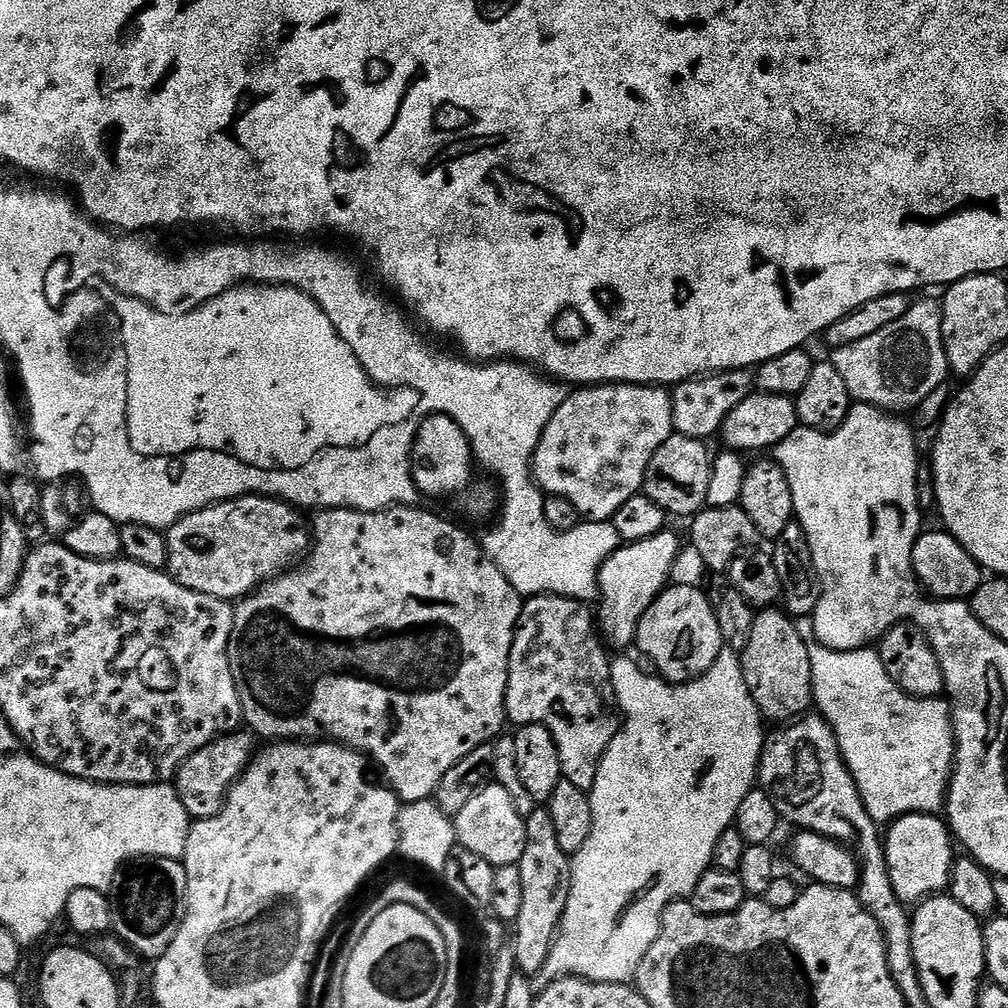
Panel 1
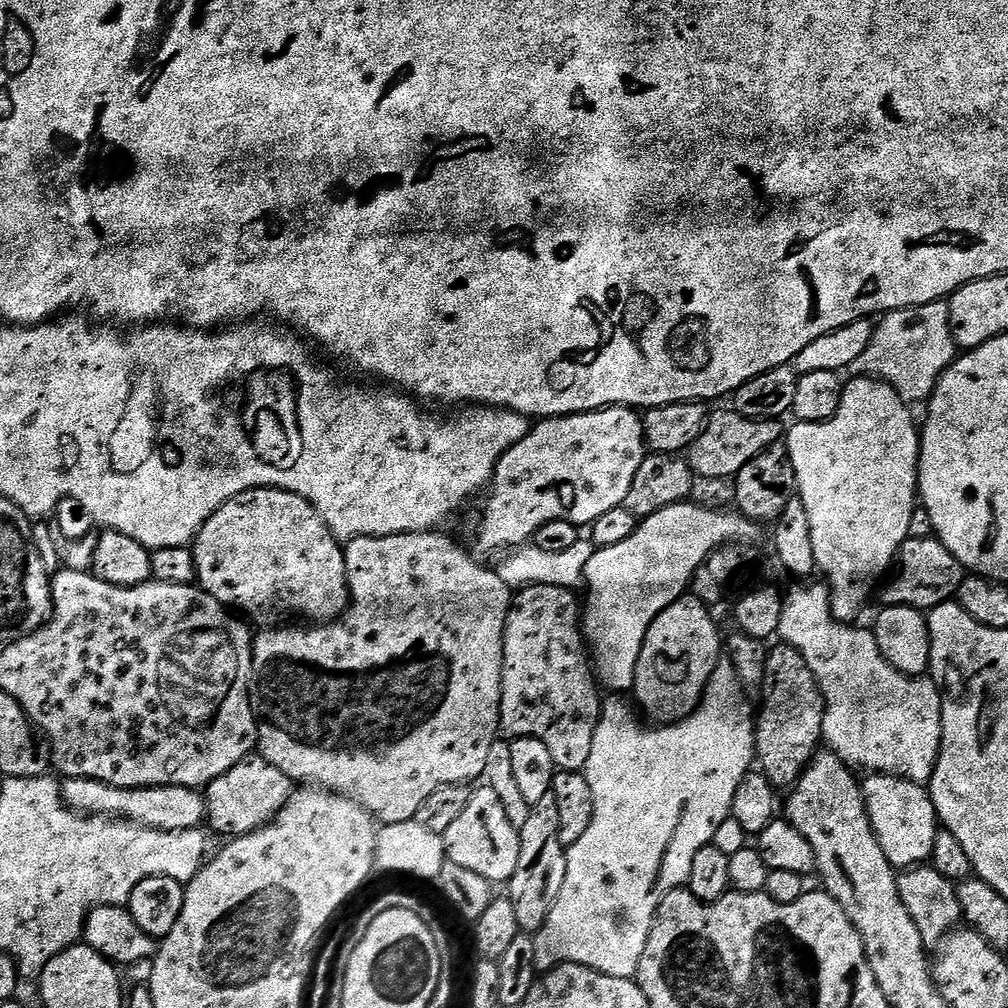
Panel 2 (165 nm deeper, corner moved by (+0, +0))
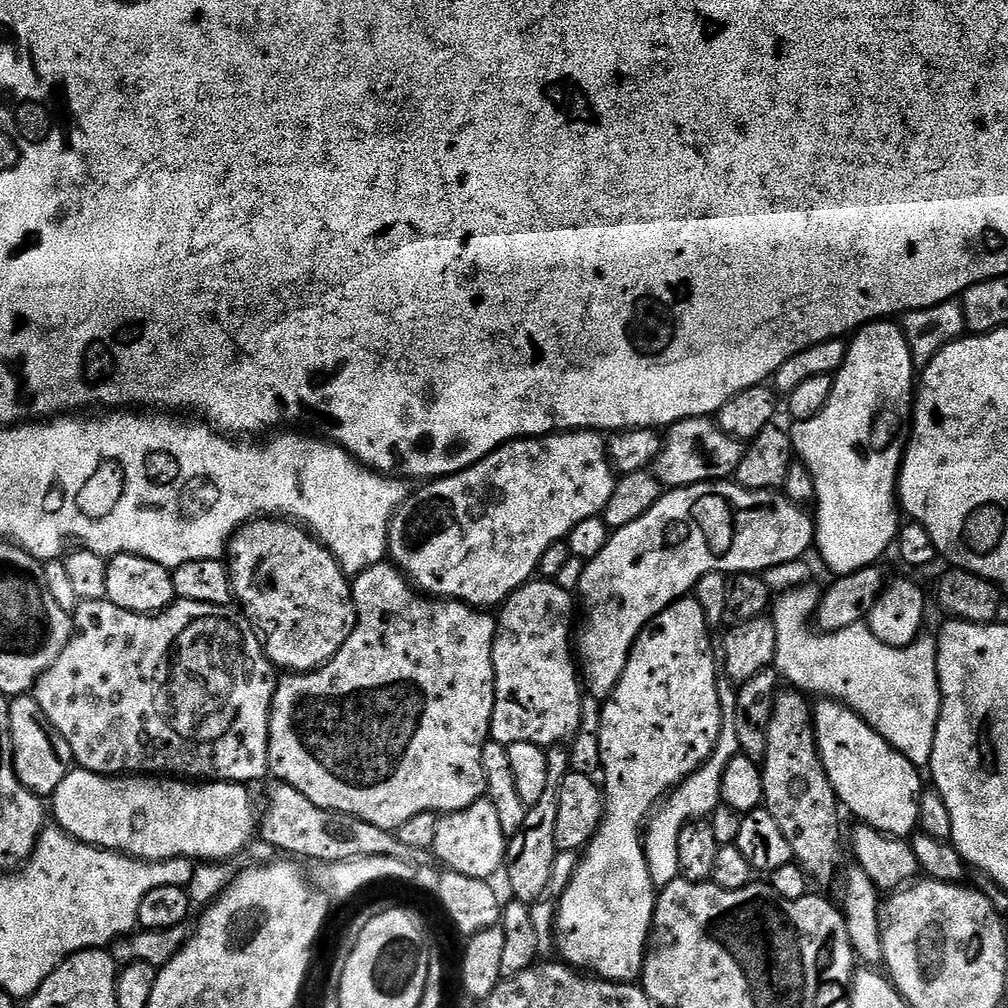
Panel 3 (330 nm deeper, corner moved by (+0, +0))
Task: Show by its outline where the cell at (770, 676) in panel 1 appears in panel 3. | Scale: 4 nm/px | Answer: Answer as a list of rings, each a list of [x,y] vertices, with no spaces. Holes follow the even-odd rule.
[[[784,690],[777,695],[774,702],[774,714],[770,718],[770,730],[766,738],[766,758],[762,765],[764,774],[764,803],[763,807],[768,809],[768,813],[774,818],[774,822],[778,822],[778,830],[782,830],[782,834],[786,834],[786,842],[790,842],[790,850],[792,851],[792,859],[804,869],[804,873],[808,875],[809,881],[820,884],[832,884],[836,880],[836,871],[840,868],[840,812],[842,813],[842,805],[840,799],[836,796],[834,786],[830,786],[830,778],[824,769],[824,763],[820,757],[820,751],[816,745],[816,728],[812,724],[813,705],[808,705],[809,697],[799,690]]]

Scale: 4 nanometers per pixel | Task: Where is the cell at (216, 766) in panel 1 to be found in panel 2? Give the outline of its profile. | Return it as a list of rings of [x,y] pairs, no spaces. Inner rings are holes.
[[[259,754],[246,757],[206,786],[206,824],[223,838],[245,836],[268,824],[282,810],[294,791],[293,777]]]

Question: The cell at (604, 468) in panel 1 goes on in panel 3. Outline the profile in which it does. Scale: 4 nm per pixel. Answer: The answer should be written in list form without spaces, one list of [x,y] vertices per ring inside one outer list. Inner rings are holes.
[[[599,431],[554,432],[511,440],[465,472],[433,479],[403,500],[388,527],[387,555],[419,591],[492,610],[537,575],[542,554],[550,546],[567,541],[578,522],[603,513],[617,479]]]

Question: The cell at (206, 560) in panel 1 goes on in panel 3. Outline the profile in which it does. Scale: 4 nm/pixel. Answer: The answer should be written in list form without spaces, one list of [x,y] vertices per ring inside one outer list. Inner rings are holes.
[[[257,518],[248,521],[232,536],[226,549],[226,560],[230,565],[232,590],[235,599],[238,601],[238,604],[240,600],[241,605],[239,604],[239,607],[244,615],[248,617],[253,628],[256,629],[264,645],[265,656],[272,661],[277,669],[294,673],[313,672],[315,668],[321,668],[322,665],[334,658],[334,654],[338,654],[338,650],[346,642],[346,638],[350,638],[350,634],[356,629],[356,600],[352,596],[352,586],[349,577],[341,570],[340,564],[332,556],[332,551],[324,547],[307,528],[299,523],[293,522],[288,518]]]

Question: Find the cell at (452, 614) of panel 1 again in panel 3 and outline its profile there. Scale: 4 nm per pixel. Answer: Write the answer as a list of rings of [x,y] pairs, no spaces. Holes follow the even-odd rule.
[[[391,562],[371,564],[351,581],[352,596],[356,600],[356,629],[328,663],[313,672],[294,672],[277,679],[272,713],[268,727],[268,771],[277,781],[294,786],[314,806],[331,812],[350,814],[382,826],[398,830],[402,822],[410,822],[414,814],[435,812],[447,814],[466,810],[474,802],[485,799],[488,787],[482,770],[482,750],[490,739],[492,715],[496,701],[496,675],[492,661],[492,639],[496,636],[496,616],[491,611],[463,604],[461,600],[445,600],[417,590],[412,581]]]

